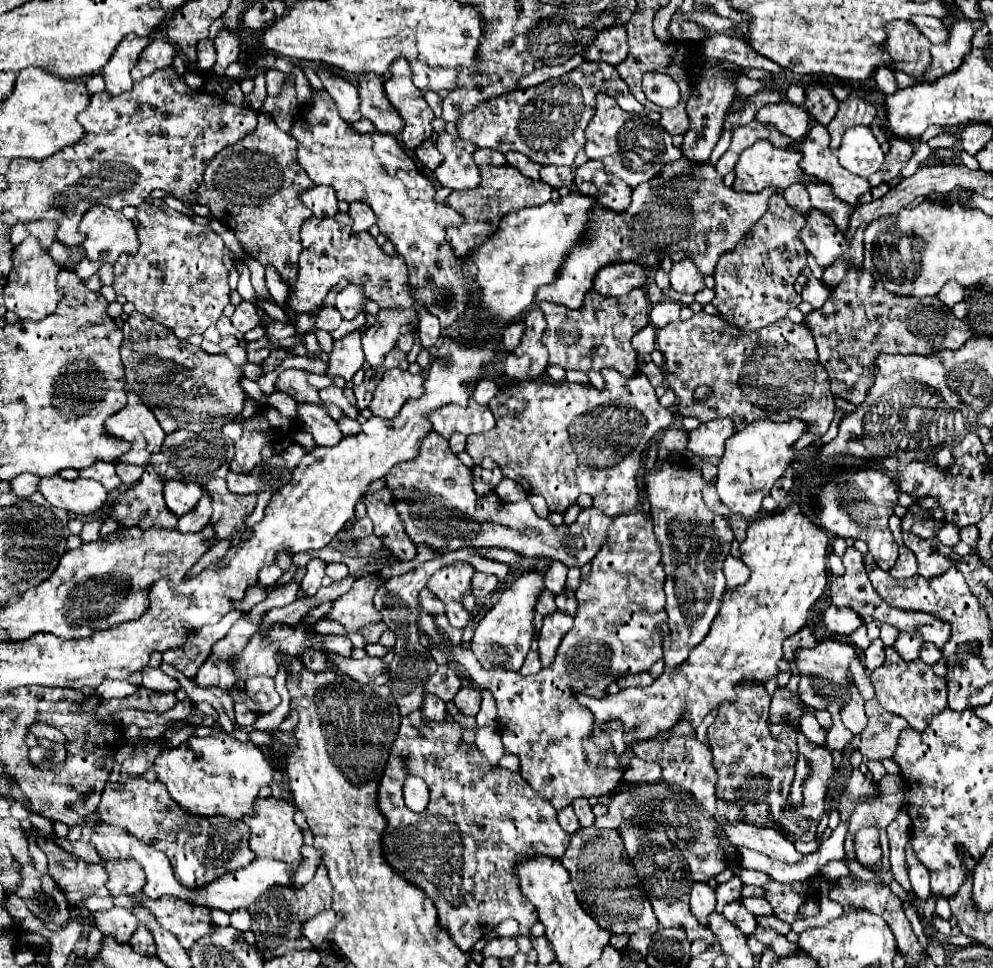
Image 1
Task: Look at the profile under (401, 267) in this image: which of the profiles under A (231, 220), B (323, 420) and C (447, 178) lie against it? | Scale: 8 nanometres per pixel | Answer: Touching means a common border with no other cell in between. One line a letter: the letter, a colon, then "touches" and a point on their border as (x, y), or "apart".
A: touches (301, 249)
B: apart
C: apart

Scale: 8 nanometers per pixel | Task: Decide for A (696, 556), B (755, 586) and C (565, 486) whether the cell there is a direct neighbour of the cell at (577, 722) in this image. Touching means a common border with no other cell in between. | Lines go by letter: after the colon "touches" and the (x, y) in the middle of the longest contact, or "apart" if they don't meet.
A: touches (662, 568)
B: touches (591, 729)
C: touches (625, 513)

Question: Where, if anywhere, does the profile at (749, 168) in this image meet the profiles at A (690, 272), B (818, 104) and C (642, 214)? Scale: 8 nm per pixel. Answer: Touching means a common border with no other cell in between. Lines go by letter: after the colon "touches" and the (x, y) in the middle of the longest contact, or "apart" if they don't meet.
A: apart
B: apart
C: touches (758, 191)

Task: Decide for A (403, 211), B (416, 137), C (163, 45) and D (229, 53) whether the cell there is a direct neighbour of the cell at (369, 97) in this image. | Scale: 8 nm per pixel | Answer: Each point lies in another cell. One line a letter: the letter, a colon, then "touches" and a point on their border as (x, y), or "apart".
A: touches (386, 132)
B: touches (393, 107)
C: apart
D: apart

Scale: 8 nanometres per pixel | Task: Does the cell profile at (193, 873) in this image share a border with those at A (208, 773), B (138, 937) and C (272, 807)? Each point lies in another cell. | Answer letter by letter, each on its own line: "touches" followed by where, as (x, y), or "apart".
A: touches (189, 812)
B: apart
C: touches (249, 837)

